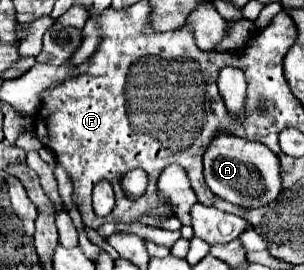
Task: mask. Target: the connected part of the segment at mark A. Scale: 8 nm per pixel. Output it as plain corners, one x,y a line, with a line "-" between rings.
221,133
215,137
215,141
211,141
209,149
205,151
203,167
205,167
205,183
209,185
209,189
217,197
235,203
243,209
265,207
277,201
279,193
283,191
279,157
257,141
247,141

